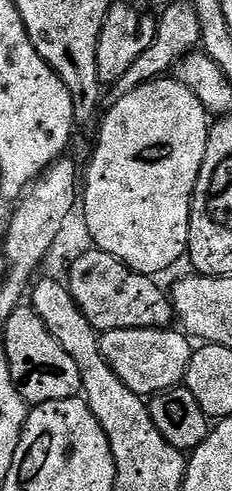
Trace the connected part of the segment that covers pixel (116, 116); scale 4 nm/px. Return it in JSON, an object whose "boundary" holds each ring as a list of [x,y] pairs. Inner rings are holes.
{"boundary":[[[175,78],[151,80],[138,86],[138,90],[130,90],[126,98],[111,106],[99,121],[100,137],[88,164],[88,185],[82,188],[90,237],[99,251],[114,254],[118,262],[138,274],[156,278],[159,272],[183,261],[188,250],[192,195],[202,170],[202,158],[206,158],[210,114],[190,89]]]}

